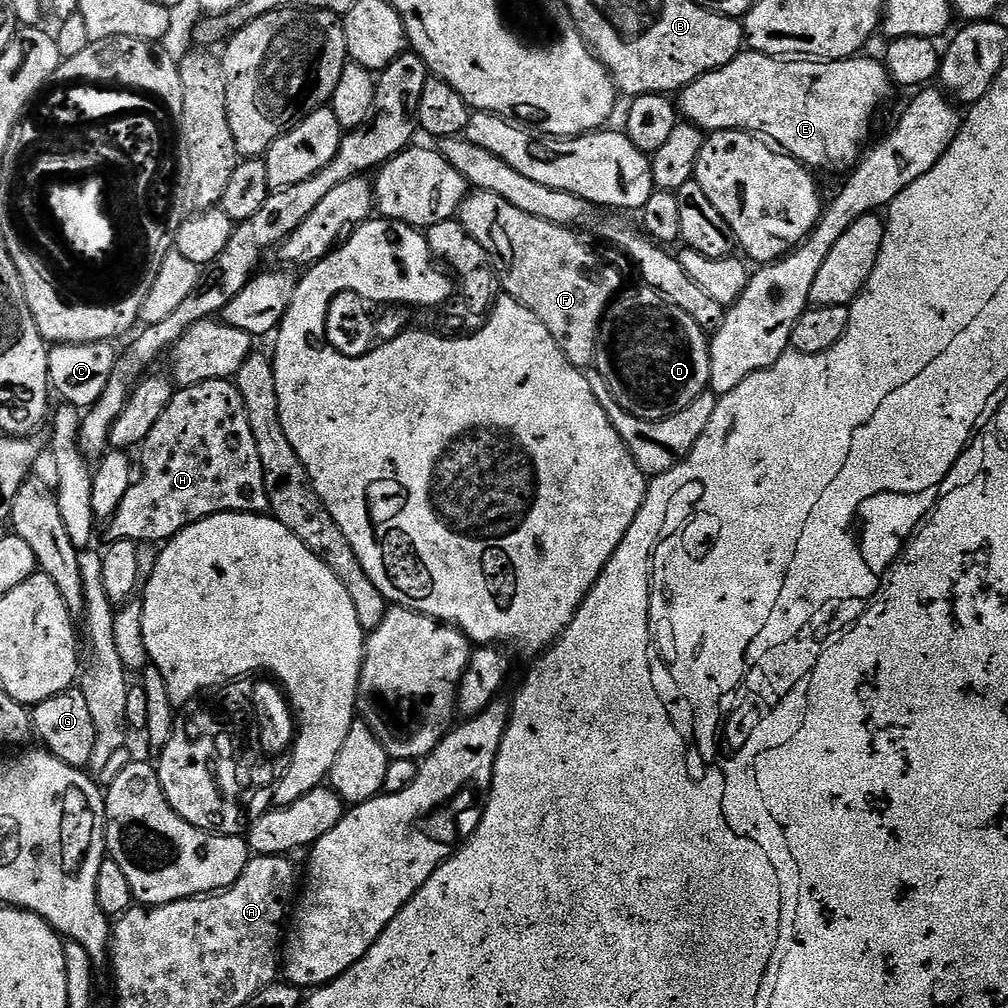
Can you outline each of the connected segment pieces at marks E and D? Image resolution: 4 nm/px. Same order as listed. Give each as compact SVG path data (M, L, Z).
M744 50L726 66L707 72L705 76L698 77L693 84L685 86L678 96L678 112L687 123L704 129L708 134L759 134L805 166L820 164L823 160L828 164L852 166L865 151L869 143L868 131L872 128L872 119L892 90L894 83L888 69L879 59L871 60L868 54L857 54L849 60L822 60L767 56L761 52Z
M647 286L629 287L621 291L608 305L608 311L600 325L599 339L602 352L612 359L616 372L628 392L640 405L634 408L637 416L654 420L671 416L672 413L690 406L694 398L709 391L712 383L712 349L709 337L700 329L698 322L678 306L674 306L665 296Z

